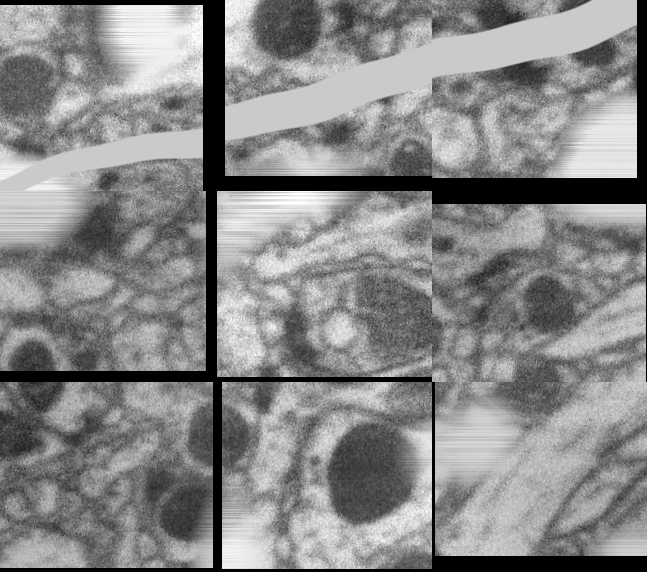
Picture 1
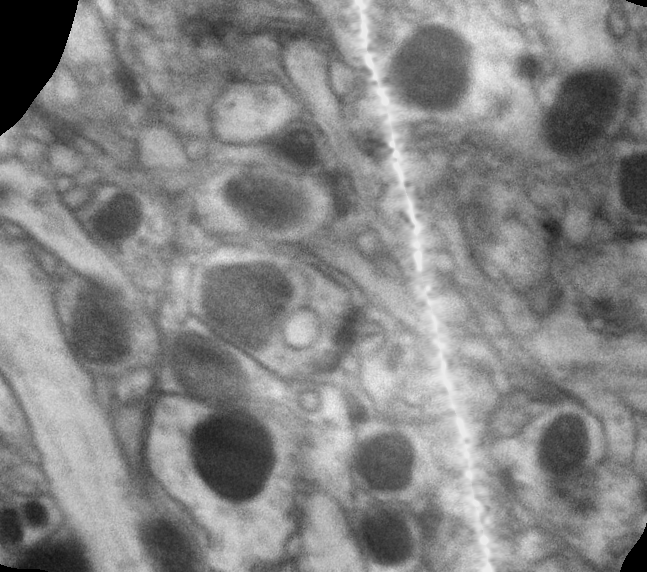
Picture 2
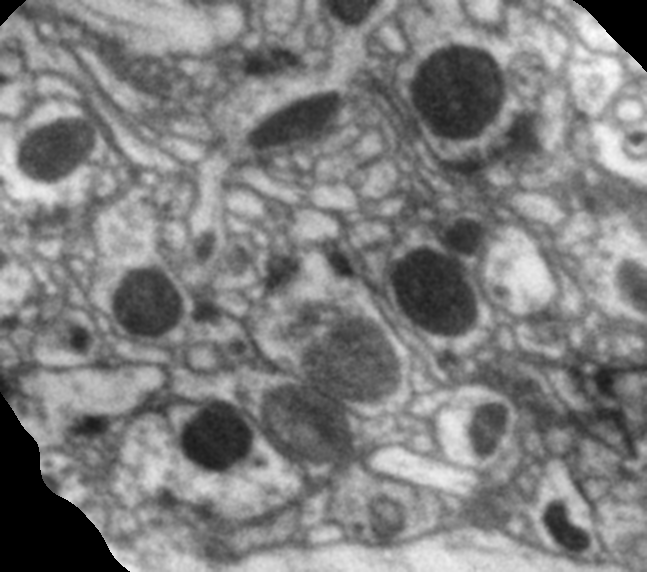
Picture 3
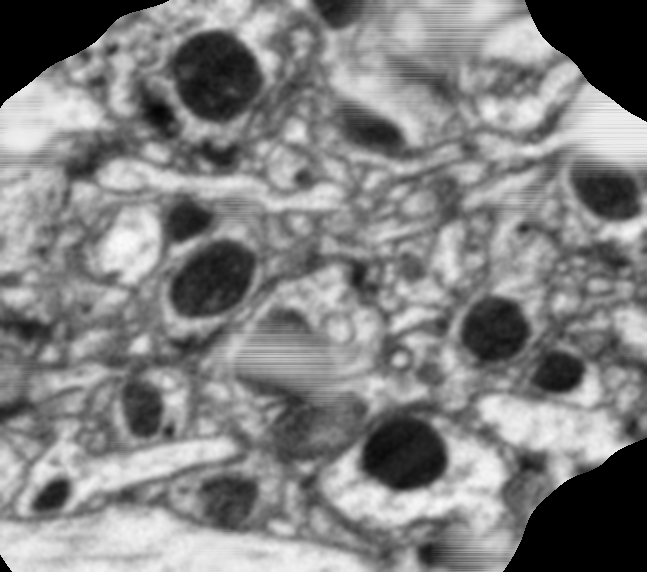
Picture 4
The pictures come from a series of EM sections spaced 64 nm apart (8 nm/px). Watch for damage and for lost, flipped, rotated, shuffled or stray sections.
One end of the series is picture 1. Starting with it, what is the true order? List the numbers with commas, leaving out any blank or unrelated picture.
1, 2, 4, 3

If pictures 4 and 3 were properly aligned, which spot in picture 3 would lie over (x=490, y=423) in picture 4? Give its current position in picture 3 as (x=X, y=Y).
(x=138, y=398)

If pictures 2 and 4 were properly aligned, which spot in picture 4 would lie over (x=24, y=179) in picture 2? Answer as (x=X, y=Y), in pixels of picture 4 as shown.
(x=57, y=468)

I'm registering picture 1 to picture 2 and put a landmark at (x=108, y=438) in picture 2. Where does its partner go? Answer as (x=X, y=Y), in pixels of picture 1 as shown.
(x=490, y=485)

